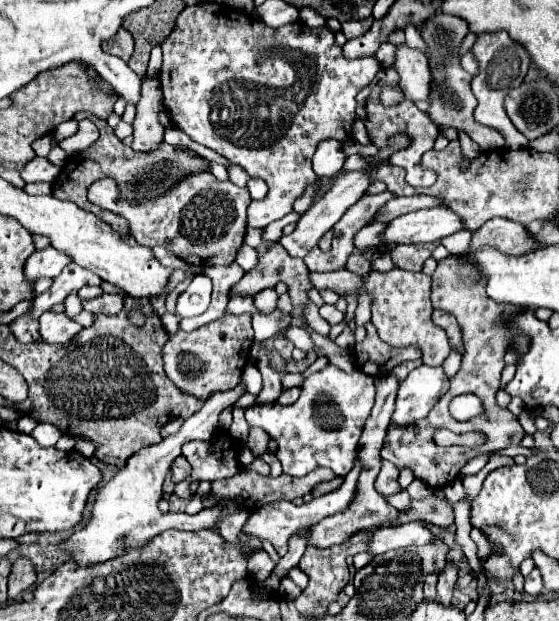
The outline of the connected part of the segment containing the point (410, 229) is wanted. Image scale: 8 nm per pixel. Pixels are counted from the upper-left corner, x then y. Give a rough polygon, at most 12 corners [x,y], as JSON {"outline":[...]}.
{"outline":[[431,207],[389,221],[381,243],[435,243],[463,229]]}

